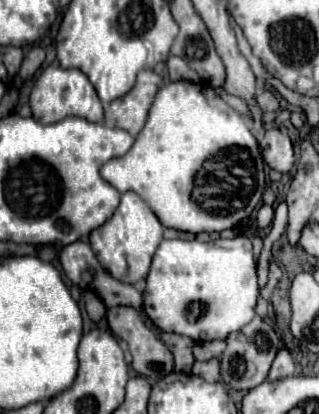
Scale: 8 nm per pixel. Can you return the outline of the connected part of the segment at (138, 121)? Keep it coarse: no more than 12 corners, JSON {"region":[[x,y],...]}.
{"region":[[141,71],[107,105],[105,125],[133,137],[145,125],[161,75]]}

